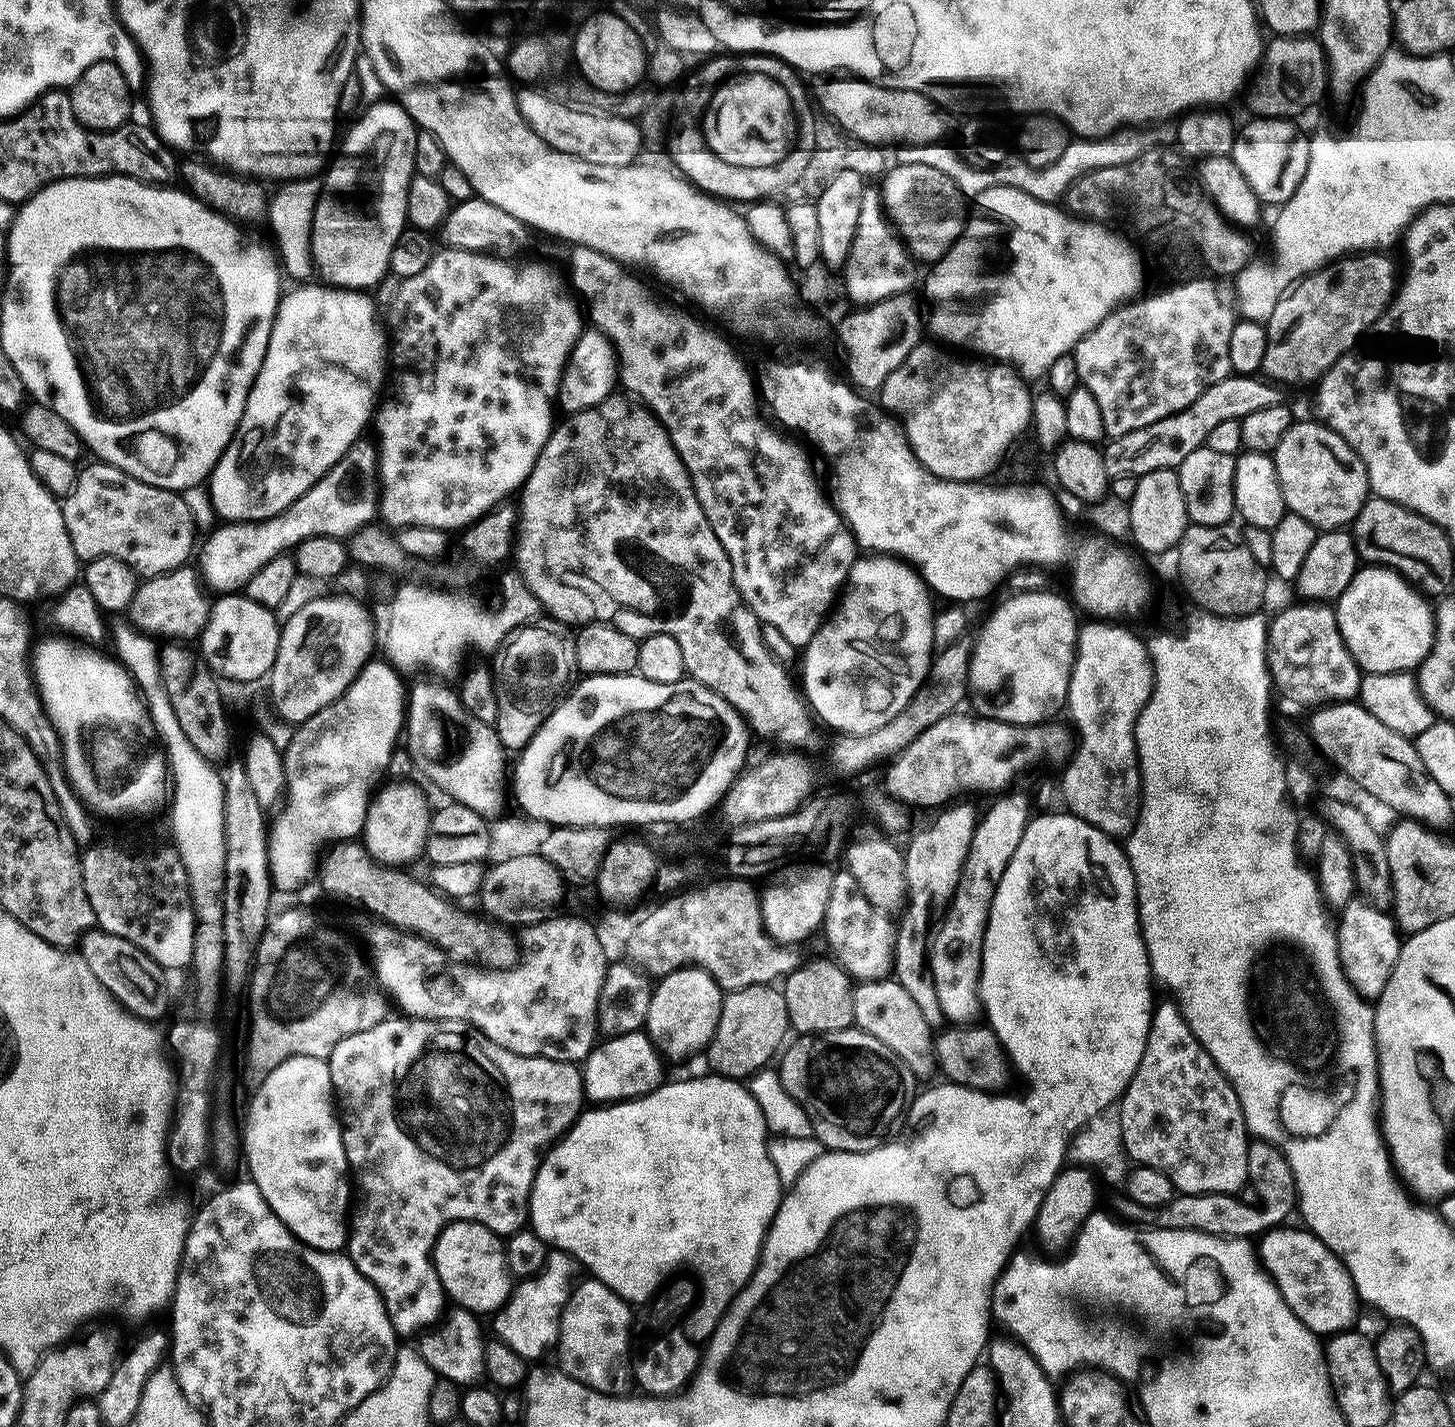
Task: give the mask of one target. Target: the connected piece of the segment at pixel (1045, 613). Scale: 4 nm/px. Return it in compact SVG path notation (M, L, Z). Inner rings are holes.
M1043 590L1037 592L1017 592L1009 595L1009 600L1005 604L1000 605L994 612L994 616L990 617L985 624L984 629L980 632L980 638L972 648L972 662L970 674L968 675L968 687L970 689L970 704L977 708L975 711L981 717L989 720L1000 720L1004 724L1018 724L1021 726L1040 726L1055 714L1059 708L1063 709L1068 703L1068 691L1070 690L1070 680L1072 667L1076 658L1076 637L1078 631L1078 621L1076 622L1077 609L1067 604L1062 597L1051 590Z

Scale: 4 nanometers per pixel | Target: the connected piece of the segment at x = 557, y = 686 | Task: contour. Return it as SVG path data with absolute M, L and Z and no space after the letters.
M544 618L541 624L538 623L529 622L517 628L494 656L498 706L494 727L504 749L512 754L519 753L530 742L530 738L538 734L546 718L550 718L569 691L573 683L572 675L578 672L573 629L551 618Z

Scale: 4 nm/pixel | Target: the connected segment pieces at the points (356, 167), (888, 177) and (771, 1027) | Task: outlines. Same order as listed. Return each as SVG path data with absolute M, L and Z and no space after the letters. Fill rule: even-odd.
M387 102L369 104L355 117L355 120L357 119L356 125L345 134L344 141L342 141L341 144L339 141L338 150L340 146L340 153L337 154L336 161L334 161L334 156L334 159L327 165L326 171L322 176L320 196L317 198L316 209L313 212L312 263L318 269L318 276L320 272L321 278L319 277L319 279L323 281L325 285L331 286L332 288L342 288L345 290L372 290L368 288L374 287L384 275L386 277L389 275L390 269L388 263L390 262L390 250L394 250L394 242L398 242L398 234L402 234L402 230L408 224L406 194L408 193L408 187L410 186L410 182L412 181L416 170L414 150L416 149L416 134L418 128L412 117L408 115L408 111L404 109L401 104L398 102L391 102L392 104L386 103Z
M896 164L885 171L882 191L889 219L896 225L900 239L908 245L908 251L917 261L942 259L962 234L966 197L958 190L956 183L939 170L933 170L930 166Z
M755 984L725 995L720 1021L706 1049L708 1064L712 1067L709 1069L715 1075L743 1081L759 1072L769 1063L772 1055L775 1057L781 1051L790 1025L783 991L776 989L775 992L774 989L766 984Z

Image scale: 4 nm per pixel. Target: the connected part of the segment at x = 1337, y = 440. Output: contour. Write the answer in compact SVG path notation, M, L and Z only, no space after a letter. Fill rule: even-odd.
M1309 418L1294 422L1274 453L1285 509L1306 518L1317 530L1343 529L1362 510L1370 495L1362 458L1333 428Z

